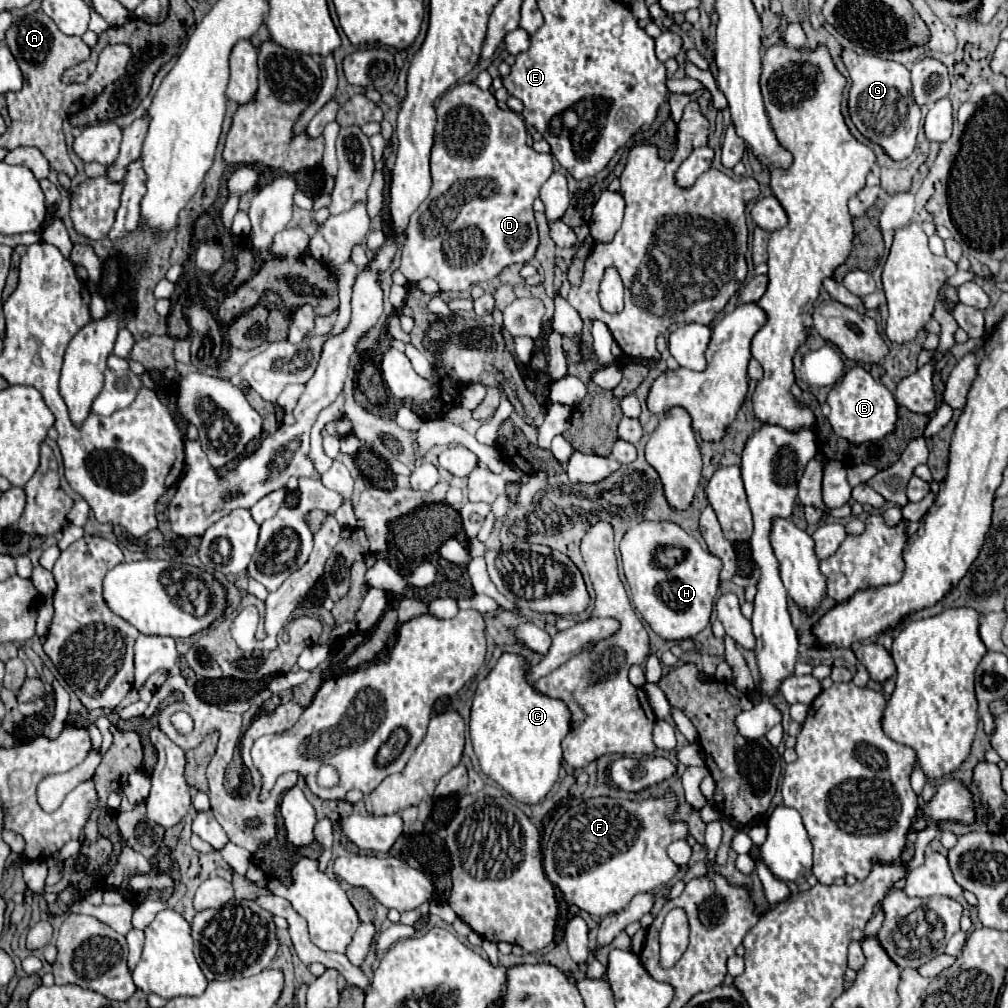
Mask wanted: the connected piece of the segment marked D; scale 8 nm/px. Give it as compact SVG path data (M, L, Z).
M473 83L451 87L437 101L435 109L437 127L431 151L433 187L429 197L419 205L409 221L399 269L411 283L431 277L439 283L441 291L459 293L481 281L491 281L513 263L527 263L535 257L539 247L539 235L533 217L533 201L535 197L539 197L541 185L553 173L553 157L551 153L543 155L529 147L525 143L525 121L513 111L499 109L493 93L481 91Z

